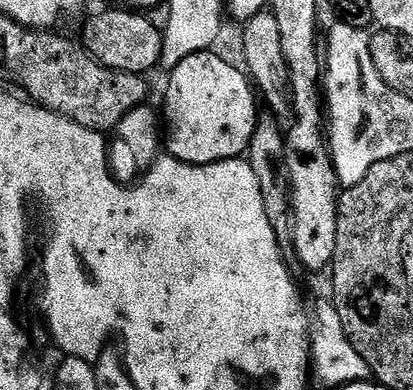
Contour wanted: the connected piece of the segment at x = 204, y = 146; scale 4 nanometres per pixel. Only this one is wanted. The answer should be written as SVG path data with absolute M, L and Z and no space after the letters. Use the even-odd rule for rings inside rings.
M209 51L182 59L170 70L169 77L162 117L166 122L166 149L171 156L191 165L209 165L247 154L258 120L258 97L243 68L235 69L216 51Z

